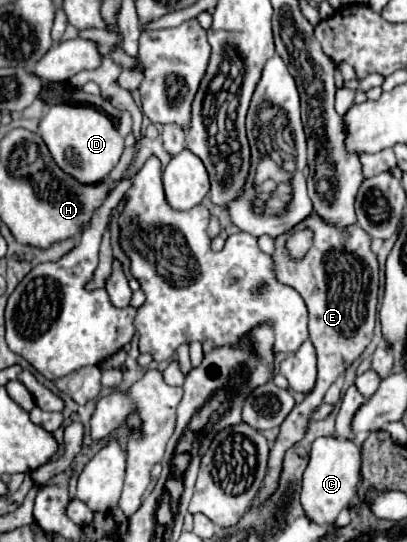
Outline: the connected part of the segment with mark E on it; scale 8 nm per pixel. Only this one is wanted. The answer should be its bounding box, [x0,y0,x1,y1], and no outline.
[253,214,379,506]

